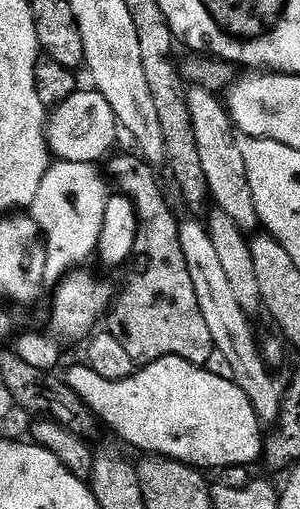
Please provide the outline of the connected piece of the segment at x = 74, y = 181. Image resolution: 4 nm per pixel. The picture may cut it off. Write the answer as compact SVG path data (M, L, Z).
M55 161L48 166L45 177L41 177L41 186L37 197L33 197L29 208L32 221L39 226L41 246L43 248L43 282L58 285L72 271L82 268L87 258L94 256L101 241L101 225L105 225L105 205L109 198L107 183L103 180L100 168L94 163L77 161Z

